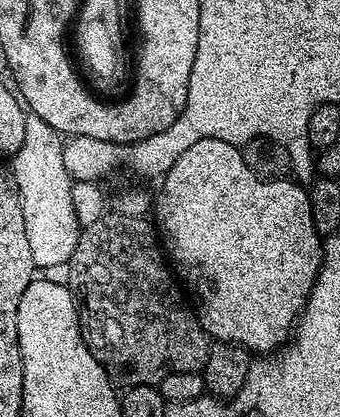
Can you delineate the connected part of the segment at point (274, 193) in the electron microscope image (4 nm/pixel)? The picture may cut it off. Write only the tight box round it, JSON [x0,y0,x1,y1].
[152,139,324,353]

